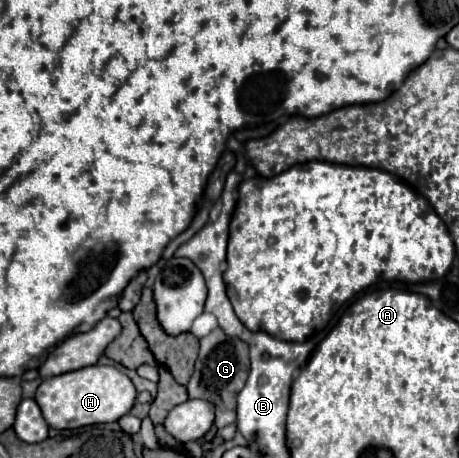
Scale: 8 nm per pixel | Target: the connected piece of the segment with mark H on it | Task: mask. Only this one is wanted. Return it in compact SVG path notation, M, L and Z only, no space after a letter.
M86 366L74 372L46 378L36 390L36 402L44 414L48 426L56 430L82 428L90 424L116 422L126 416L136 402L136 388L132 380L114 366Z

